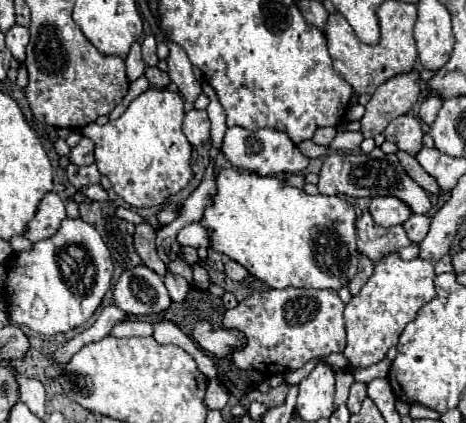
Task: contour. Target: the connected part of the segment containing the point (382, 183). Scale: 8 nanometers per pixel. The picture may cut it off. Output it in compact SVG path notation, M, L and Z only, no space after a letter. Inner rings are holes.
M375 148L371 154L331 154L323 160L323 168L317 184L321 194L347 194L347 196L395 196L405 202L413 214L427 214L431 210L431 198L427 192L409 178L401 168L395 154L385 154L381 148Z

